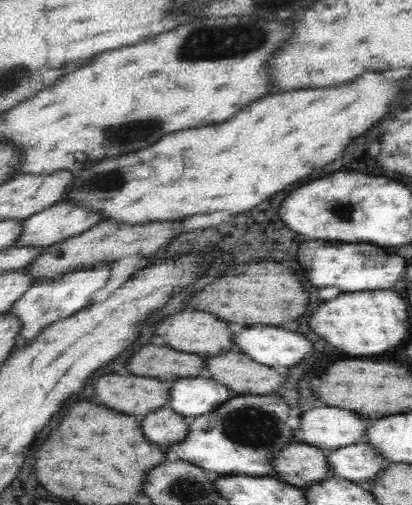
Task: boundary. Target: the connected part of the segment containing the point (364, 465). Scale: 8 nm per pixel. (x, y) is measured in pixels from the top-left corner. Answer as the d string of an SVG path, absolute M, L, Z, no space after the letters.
M362 442L328 451L326 453L328 476L337 476L350 482L362 482L368 488L368 480L377 475L382 463L386 462L382 456L376 454L376 450L372 452L370 448L372 447L369 444Z

